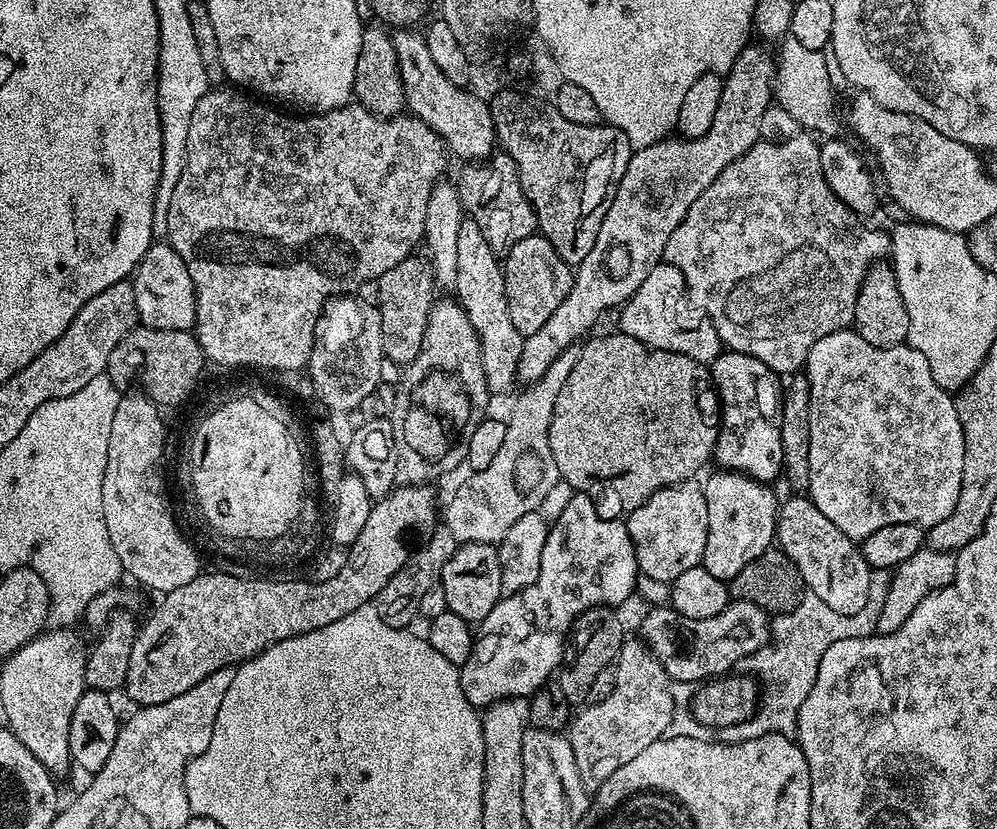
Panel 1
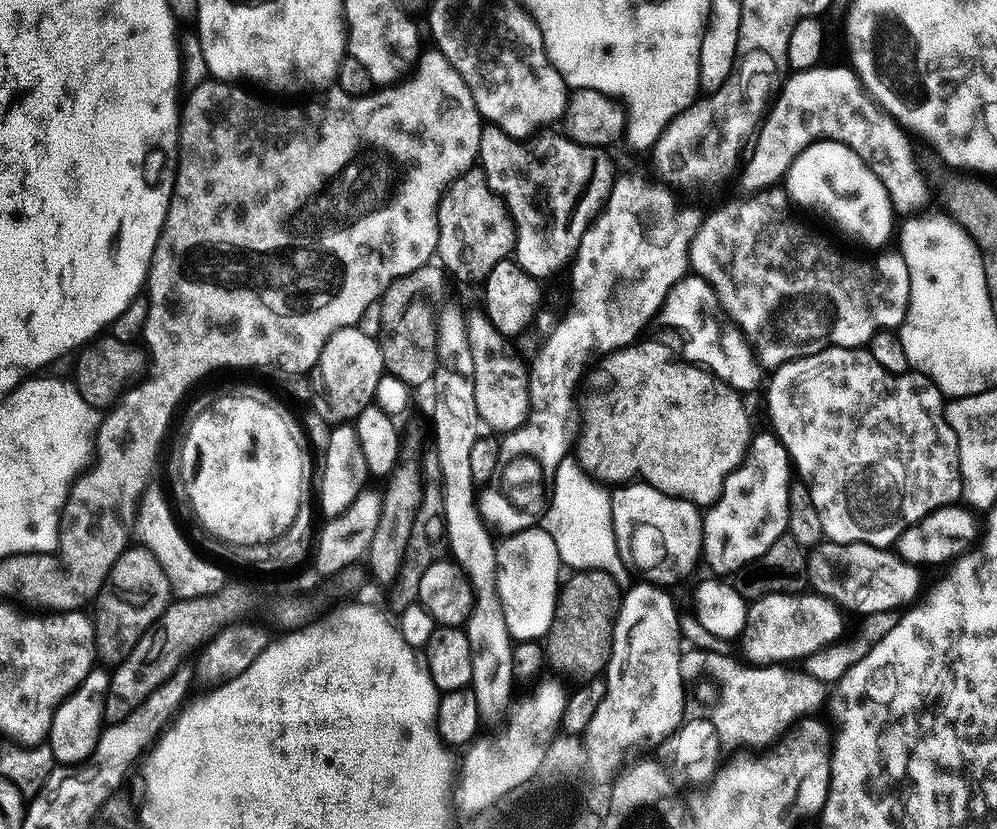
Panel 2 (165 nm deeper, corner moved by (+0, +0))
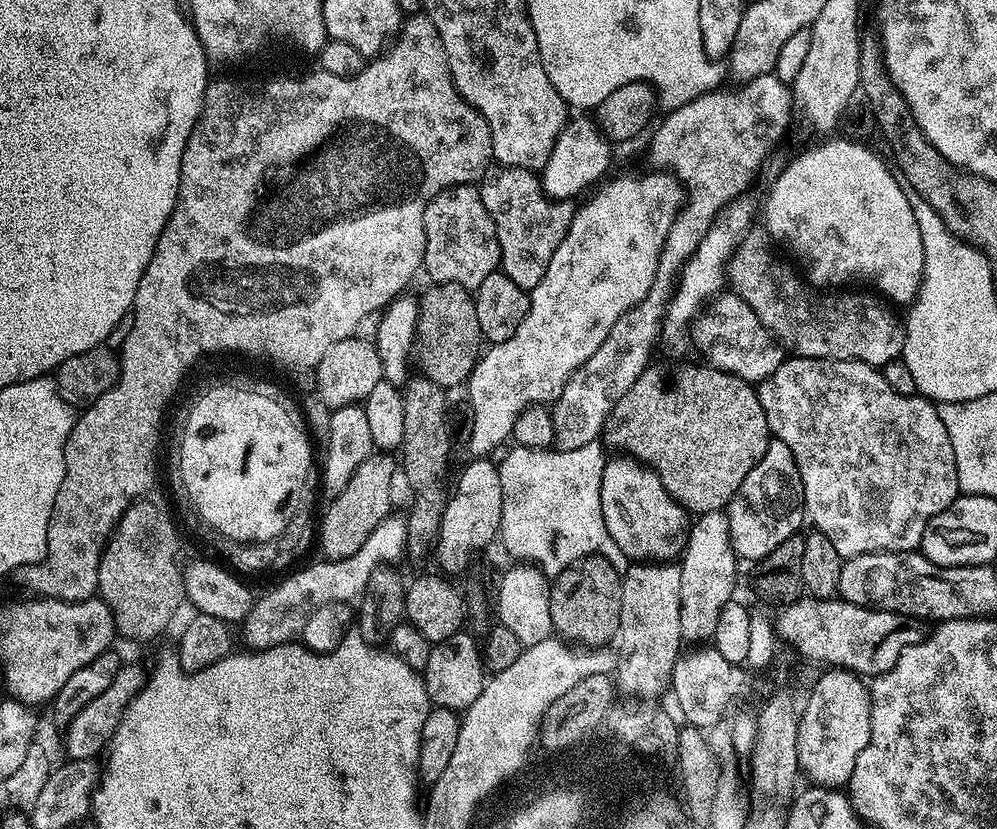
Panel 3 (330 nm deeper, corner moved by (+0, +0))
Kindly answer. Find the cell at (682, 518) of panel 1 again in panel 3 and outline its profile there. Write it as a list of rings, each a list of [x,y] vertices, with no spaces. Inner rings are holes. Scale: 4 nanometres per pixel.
[[[616,454],[602,472],[601,510],[609,536],[632,562],[670,562],[685,550],[689,513],[662,486],[658,474],[627,454]]]

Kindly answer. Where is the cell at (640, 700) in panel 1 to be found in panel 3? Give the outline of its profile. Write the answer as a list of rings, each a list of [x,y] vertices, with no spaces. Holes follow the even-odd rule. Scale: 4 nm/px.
[[[636,562],[622,573],[622,614],[618,633],[618,661],[614,673],[617,685],[626,693],[659,697],[669,687],[672,671],[682,652],[679,626],[679,583],[682,574],[676,562]]]

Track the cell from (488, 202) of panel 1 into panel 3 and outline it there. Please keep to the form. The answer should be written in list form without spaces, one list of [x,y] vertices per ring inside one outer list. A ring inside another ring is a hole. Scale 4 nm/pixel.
[[[459,184],[444,188],[424,211],[426,250],[423,271],[436,284],[457,284],[474,290],[484,279],[500,268],[500,247],[494,222],[482,206],[480,189],[474,184]]]

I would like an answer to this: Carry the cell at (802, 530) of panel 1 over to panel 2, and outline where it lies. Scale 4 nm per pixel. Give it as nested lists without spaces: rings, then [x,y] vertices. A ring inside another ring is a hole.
[[[824,538],[811,545],[806,561],[811,591],[835,602],[841,609],[861,612],[861,617],[896,610],[900,603],[908,606],[917,599],[916,591],[920,588],[917,565],[907,564],[888,548],[876,548],[873,544],[835,544]]]

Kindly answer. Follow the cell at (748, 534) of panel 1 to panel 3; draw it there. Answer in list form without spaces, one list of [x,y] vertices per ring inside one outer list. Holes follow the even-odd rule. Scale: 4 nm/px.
[[[769,439],[762,462],[758,462],[758,466],[746,474],[746,482],[738,486],[726,513],[733,550],[741,561],[764,560],[770,550],[801,531],[800,527],[806,524],[804,487],[794,462],[794,454],[790,454],[790,446],[786,446],[786,442]]]

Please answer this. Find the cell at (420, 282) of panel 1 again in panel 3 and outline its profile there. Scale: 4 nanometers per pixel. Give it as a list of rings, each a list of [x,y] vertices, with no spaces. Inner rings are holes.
[[[436,284],[419,301],[415,343],[424,359],[423,375],[445,390],[465,383],[480,361],[482,337],[473,293],[457,284]]]

